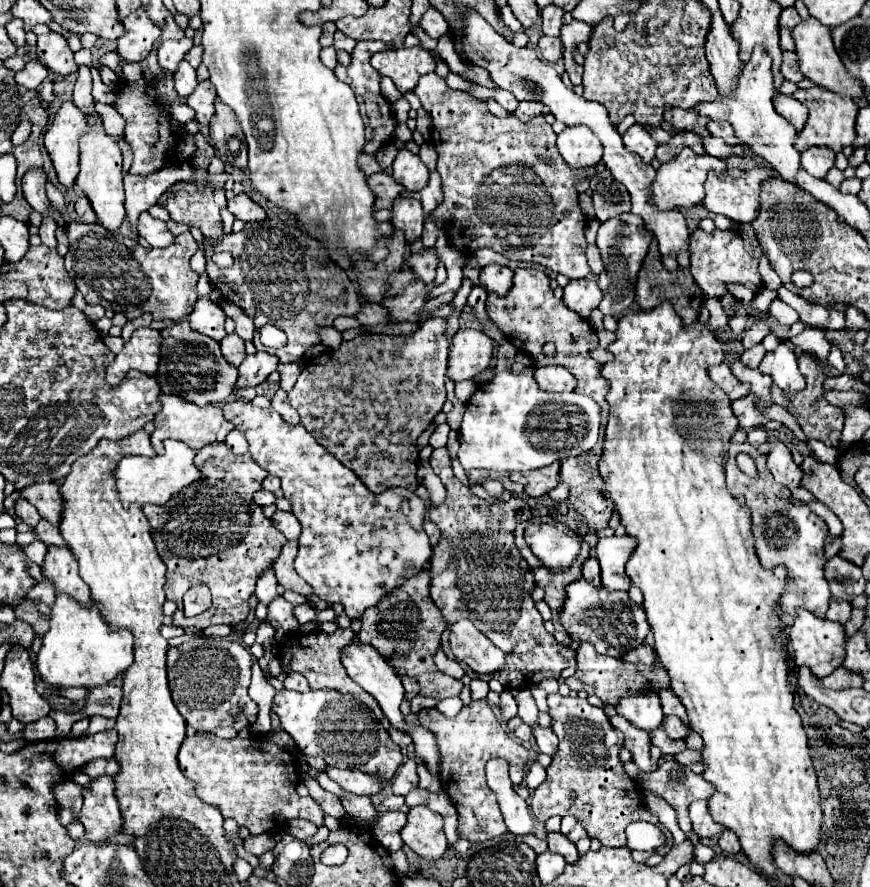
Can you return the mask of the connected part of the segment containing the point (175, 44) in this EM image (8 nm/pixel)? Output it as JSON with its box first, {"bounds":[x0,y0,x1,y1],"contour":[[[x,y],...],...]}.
{"bounds":[157,38,193,74],"contour":[[[185,38],[185,40],[165,40],[165,42],[161,42],[159,48],[157,48],[157,60],[159,60],[161,70],[167,72],[167,74],[173,74],[191,46],[193,46],[191,38],[189,40]]]}

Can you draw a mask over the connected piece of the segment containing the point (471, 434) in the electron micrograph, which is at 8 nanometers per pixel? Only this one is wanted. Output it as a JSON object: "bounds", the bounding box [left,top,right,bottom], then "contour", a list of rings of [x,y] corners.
{"bounds":[457,367,601,472],"contour":[[[526,367],[519,374],[503,370],[491,382],[479,386],[479,390],[469,398],[459,428],[461,446],[457,458],[465,470],[485,468],[493,472],[525,472],[545,468],[567,456],[579,456],[583,452],[589,452],[597,444],[599,426],[601,426],[601,408],[593,398],[577,392],[553,394],[541,390],[539,384],[535,382],[533,367]]]}

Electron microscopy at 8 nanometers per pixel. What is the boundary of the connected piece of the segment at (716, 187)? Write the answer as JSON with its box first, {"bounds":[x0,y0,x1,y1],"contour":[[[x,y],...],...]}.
{"bounds":[701,152,773,224],"contour":[[[751,152],[745,158],[733,158],[725,162],[727,162],[727,170],[721,176],[713,176],[713,172],[709,174],[709,180],[705,182],[705,198],[701,204],[705,206],[707,212],[727,216],[733,222],[739,224],[753,222],[757,218],[761,182],[773,176],[773,172],[769,168],[763,168],[763,160],[759,156],[753,156]]]}

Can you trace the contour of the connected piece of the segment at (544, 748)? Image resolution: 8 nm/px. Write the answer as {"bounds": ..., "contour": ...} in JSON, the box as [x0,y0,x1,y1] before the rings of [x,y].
{"bounds":[533,726,557,756],"contour":[[[535,726],[533,728],[533,736],[535,736],[535,742],[537,742],[539,752],[545,752],[545,754],[551,756],[557,750],[557,736],[551,732],[551,728]]]}

